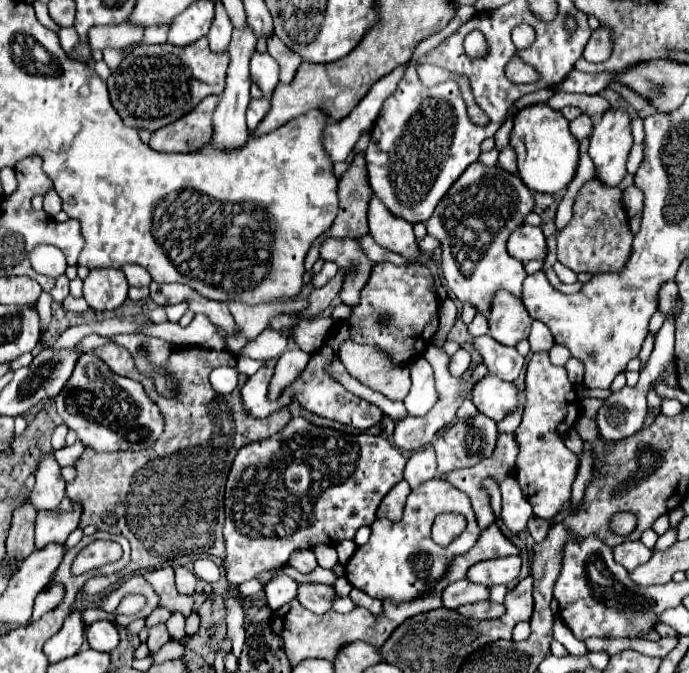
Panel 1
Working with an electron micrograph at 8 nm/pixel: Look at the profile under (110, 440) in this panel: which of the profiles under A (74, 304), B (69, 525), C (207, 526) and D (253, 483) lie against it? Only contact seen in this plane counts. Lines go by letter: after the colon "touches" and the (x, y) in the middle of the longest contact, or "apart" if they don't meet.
A: apart
B: apart
C: touches (133, 449)
D: apart

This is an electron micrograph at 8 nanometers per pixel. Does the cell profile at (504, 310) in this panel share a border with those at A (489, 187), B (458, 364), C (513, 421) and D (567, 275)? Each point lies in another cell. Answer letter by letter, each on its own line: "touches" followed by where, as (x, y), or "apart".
A: touches (501, 290)
B: apart
C: apart
D: apart

